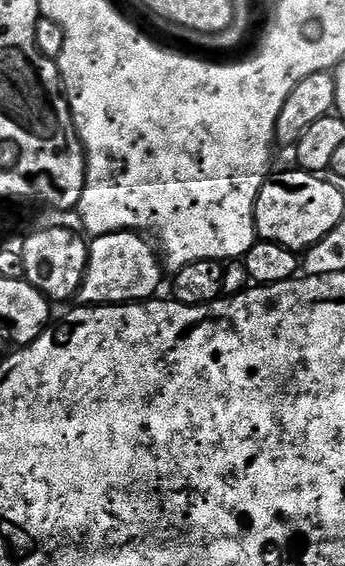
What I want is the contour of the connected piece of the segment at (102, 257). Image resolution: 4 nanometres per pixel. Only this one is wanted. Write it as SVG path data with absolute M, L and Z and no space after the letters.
M114 232L94 237L87 250L87 269L79 287L78 303L92 308L104 308L106 304L138 304L150 300L163 284L163 272L165 265L160 253L146 235Z

